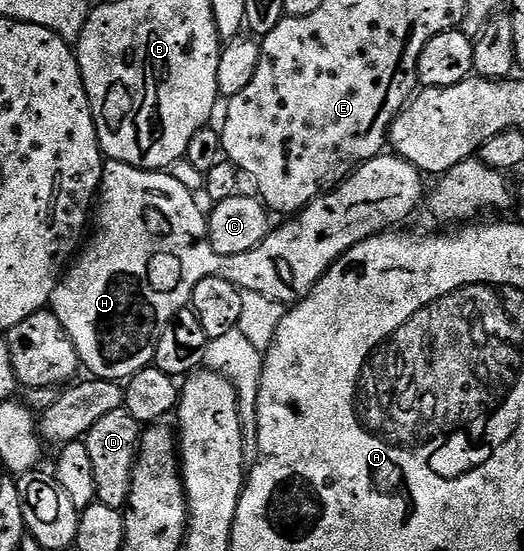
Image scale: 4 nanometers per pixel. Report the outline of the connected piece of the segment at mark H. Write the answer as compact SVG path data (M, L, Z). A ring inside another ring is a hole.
M106 160L102 166L102 187L100 195L96 200L96 216L98 212L98 221L93 221L92 232L94 228L94 237L90 241L85 241L84 247L81 249L80 255L69 265L68 271L58 281L58 285L54 288L52 297L52 311L54 317L64 326L64 330L68 334L68 338L76 346L78 351L78 359L81 367L86 368L91 377L99 380L112 380L117 382L125 382L131 376L135 376L140 370L151 367L154 363L154 355L160 346L160 338L164 334L164 330L174 321L174 315L183 311L190 304L190 295L196 290L196 286L200 282L204 282L204 278L209 276L221 276L227 270L227 257L216 254L212 250L212 242L210 241L210 226L208 216L205 211L194 205L194 196L188 189L182 185L183 181L177 176L171 176L169 171L149 172L143 168L133 168L127 164L121 164L115 160Z

